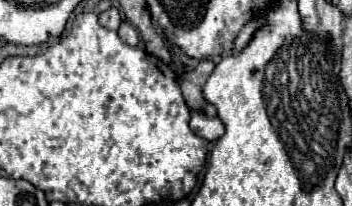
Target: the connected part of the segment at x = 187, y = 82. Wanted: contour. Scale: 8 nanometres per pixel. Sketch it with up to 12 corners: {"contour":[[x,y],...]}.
{"contour":[[205,58],[181,74],[187,106],[211,118],[217,110],[201,90],[215,64]]}

